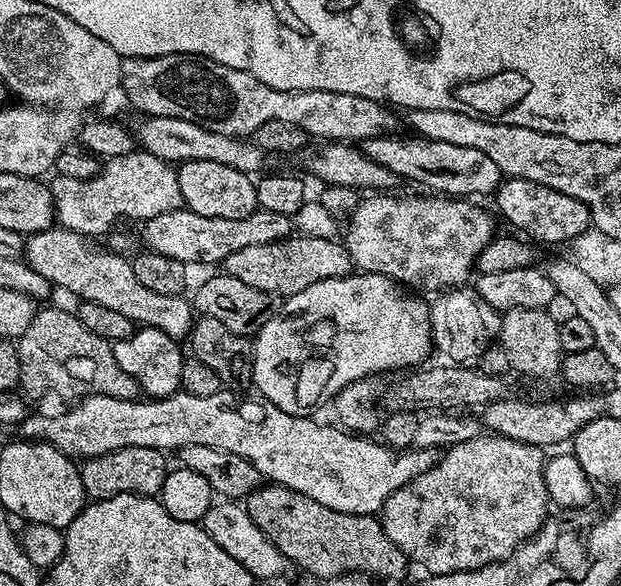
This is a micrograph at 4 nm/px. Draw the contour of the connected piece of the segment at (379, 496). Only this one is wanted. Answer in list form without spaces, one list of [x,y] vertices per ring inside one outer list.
[[[223,389],[219,393],[215,393],[211,397],[195,397],[194,395],[187,395],[184,393],[178,393],[175,395],[168,395],[166,399],[154,399],[152,397],[145,397],[145,398],[135,398],[135,399],[120,399],[119,397],[103,397],[102,395],[86,395],[84,399],[76,400],[72,404],[73,407],[70,409],[70,411],[61,411],[58,413],[58,415],[33,415],[33,413],[26,414],[25,420],[19,425],[19,431],[22,431],[24,438],[29,441],[40,441],[42,443],[49,443],[53,447],[58,447],[60,451],[64,455],[68,455],[72,457],[74,460],[77,461],[84,461],[86,459],[94,459],[95,457],[99,457],[103,453],[111,453],[115,449],[123,449],[124,447],[146,447],[147,449],[155,449],[156,451],[163,451],[166,453],[177,453],[180,452],[181,448],[186,447],[187,445],[211,445],[211,449],[227,449],[231,453],[239,453],[239,457],[247,457],[247,461],[251,461],[251,465],[255,465],[255,469],[259,469],[259,473],[262,477],[264,477],[270,484],[279,486],[279,487],[286,487],[287,489],[295,489],[295,493],[303,493],[307,497],[311,497],[311,501],[319,501],[319,505],[323,505],[327,509],[335,509],[335,513],[355,513],[356,515],[372,515],[376,516],[378,512],[380,512],[382,505],[387,501],[387,497],[391,497],[391,493],[395,493],[395,489],[399,489],[403,485],[407,483],[407,481],[411,481],[415,477],[419,477],[419,473],[427,473],[427,469],[431,469],[433,466],[437,464],[437,460],[439,458],[438,452],[436,450],[433,450],[431,448],[419,448],[419,449],[401,449],[401,450],[394,450],[394,448],[386,445],[384,442],[378,441],[376,438],[373,440],[373,437],[366,437],[364,434],[361,433],[350,433],[344,429],[342,429],[340,426],[334,425],[334,427],[328,427],[325,423],[316,423],[315,420],[313,420],[313,417],[306,417],[304,415],[292,415],[291,413],[285,413],[282,409],[276,408],[275,405],[268,402],[268,400],[262,398],[262,397],[254,397],[255,399],[245,399],[249,397],[242,397],[240,394],[234,393],[228,389]]]

